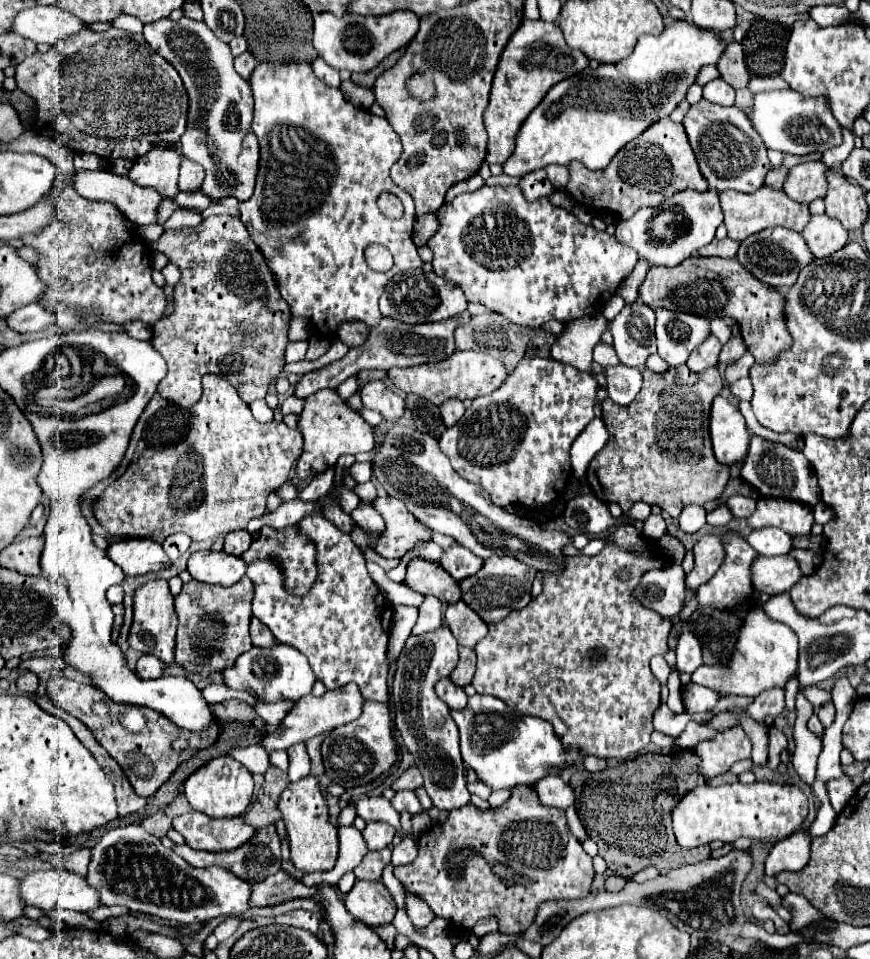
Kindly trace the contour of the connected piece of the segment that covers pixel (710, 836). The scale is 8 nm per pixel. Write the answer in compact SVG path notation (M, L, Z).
M733 783L733 785L701 785L691 789L671 811L677 843L685 849L707 845L715 839L729 843L739 837L753 841L777 841L791 835L807 817L807 797L799 787L777 783Z

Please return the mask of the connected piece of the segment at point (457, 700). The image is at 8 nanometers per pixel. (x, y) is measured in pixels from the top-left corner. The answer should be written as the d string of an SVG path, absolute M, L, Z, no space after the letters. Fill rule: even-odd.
M441 679L435 685L435 693L449 705L449 709L465 709L467 707L467 695L461 687L457 687L451 679Z

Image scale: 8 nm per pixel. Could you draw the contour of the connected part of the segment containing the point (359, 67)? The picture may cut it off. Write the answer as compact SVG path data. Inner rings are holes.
M395 11L389 15L343 15L335 17L331 13L315 15L315 33L313 33L313 47L317 49L319 57L323 57L335 69L347 69L351 73L367 73L375 69L381 59L389 53L407 45L415 33L419 31L419 17L407 11Z

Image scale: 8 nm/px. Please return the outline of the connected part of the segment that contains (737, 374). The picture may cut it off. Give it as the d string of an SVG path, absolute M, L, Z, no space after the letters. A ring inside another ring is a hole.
M749 351L741 359L737 359L735 363L731 363L725 369L725 381L727 381L727 385L731 385L731 381L737 381L741 377L749 377L749 369L751 369L753 363L755 363L755 359L751 357Z

